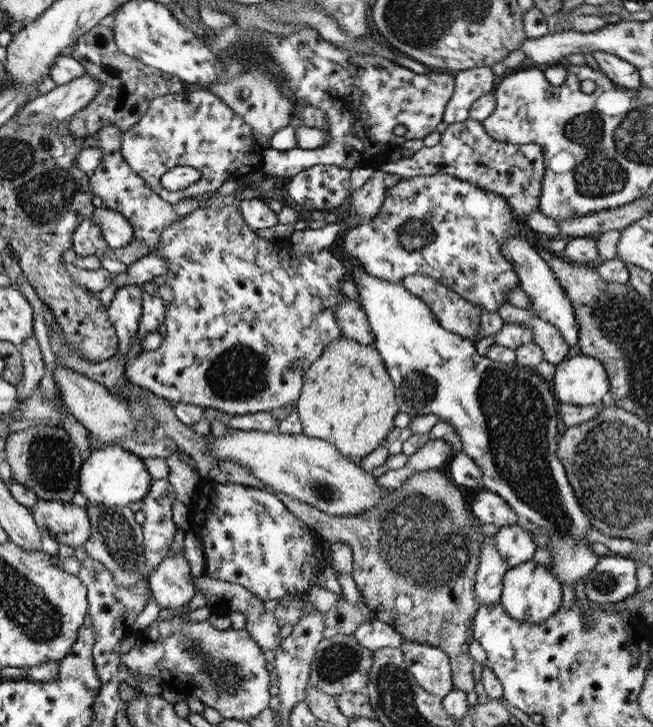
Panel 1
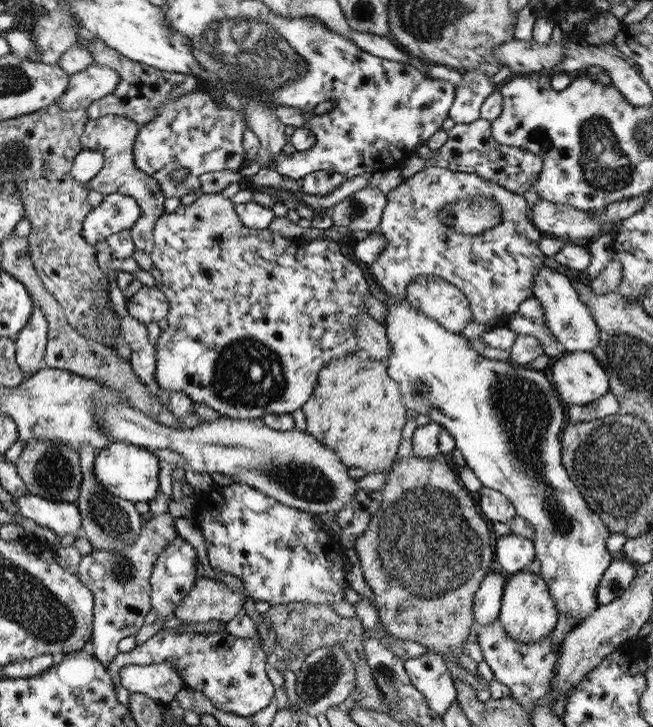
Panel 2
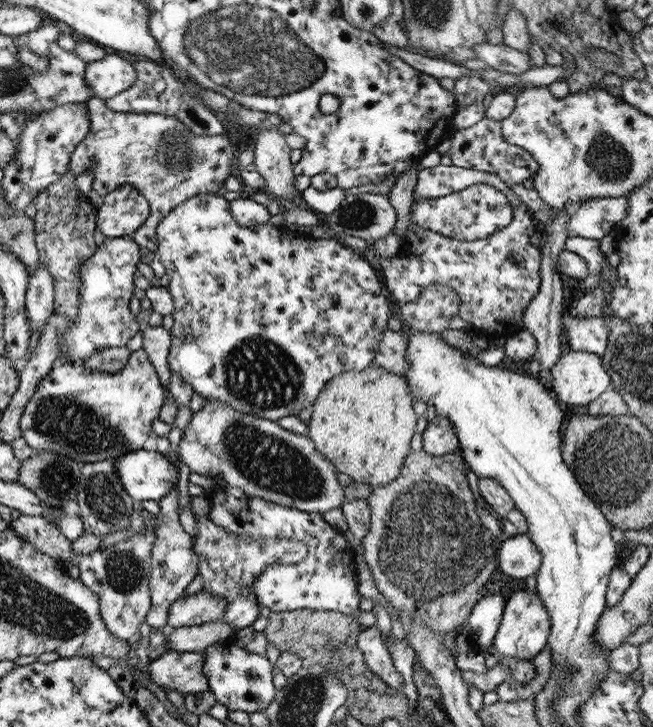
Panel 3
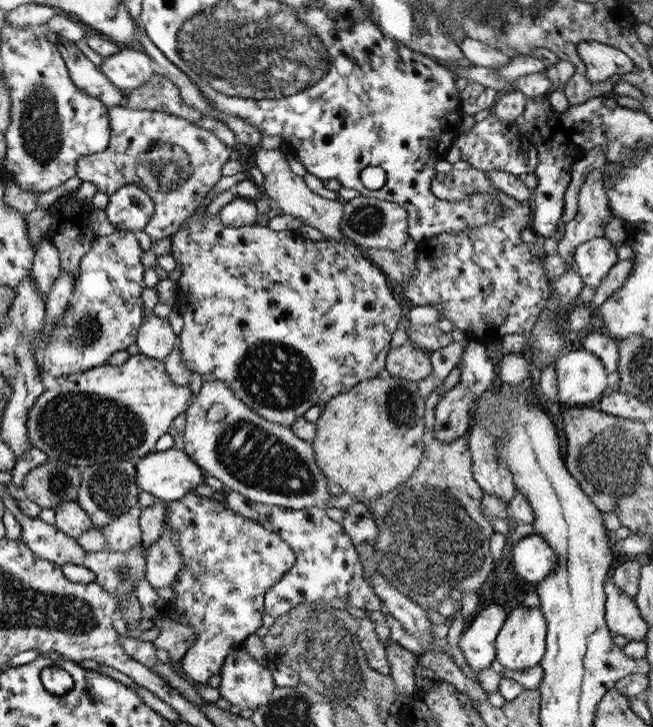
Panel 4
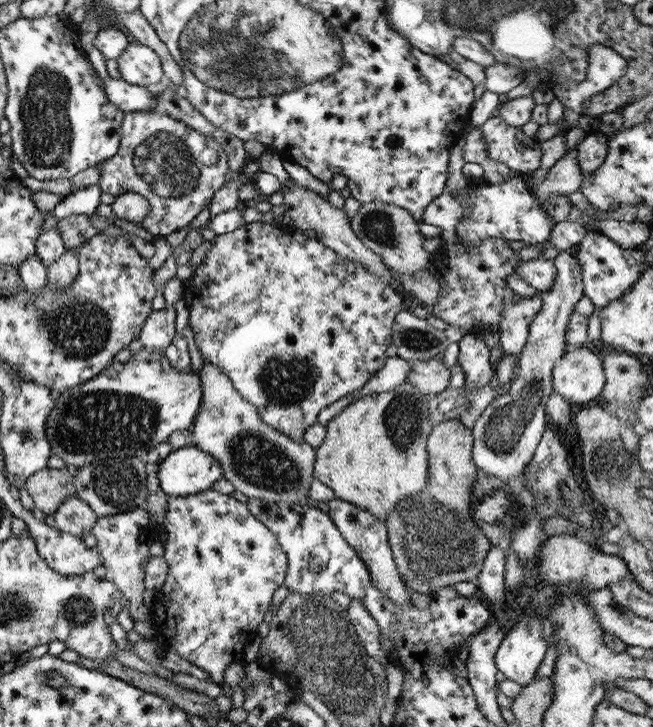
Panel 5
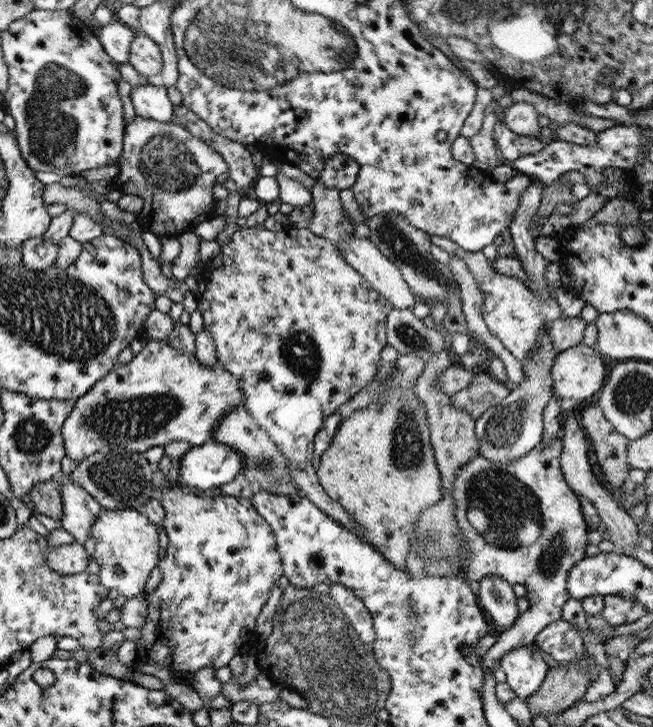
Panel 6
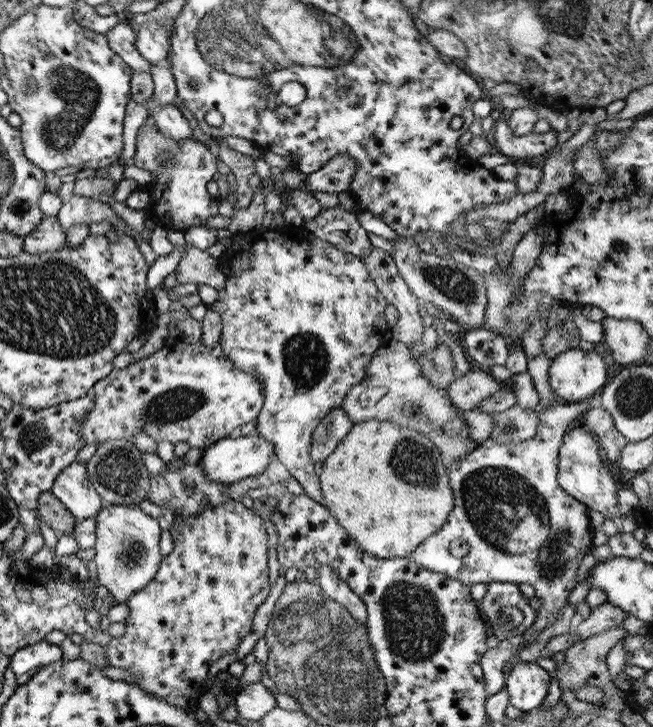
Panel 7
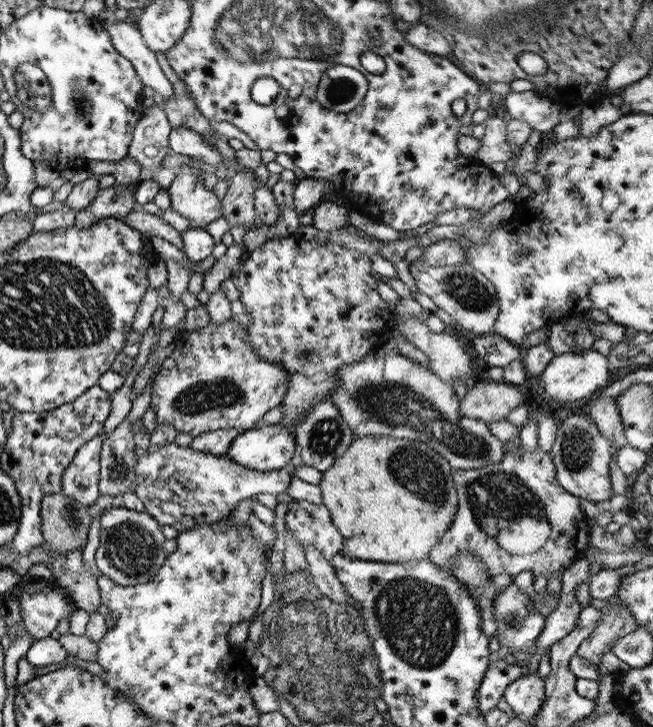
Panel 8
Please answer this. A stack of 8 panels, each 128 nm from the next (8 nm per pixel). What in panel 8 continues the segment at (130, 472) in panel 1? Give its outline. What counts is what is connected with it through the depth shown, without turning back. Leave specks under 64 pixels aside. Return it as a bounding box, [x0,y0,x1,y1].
[224,423,297,473]

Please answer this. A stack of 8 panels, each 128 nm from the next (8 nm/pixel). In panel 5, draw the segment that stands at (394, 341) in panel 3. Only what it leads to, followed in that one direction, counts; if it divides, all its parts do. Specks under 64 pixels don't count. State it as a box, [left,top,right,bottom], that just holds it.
[406,360,449,396]

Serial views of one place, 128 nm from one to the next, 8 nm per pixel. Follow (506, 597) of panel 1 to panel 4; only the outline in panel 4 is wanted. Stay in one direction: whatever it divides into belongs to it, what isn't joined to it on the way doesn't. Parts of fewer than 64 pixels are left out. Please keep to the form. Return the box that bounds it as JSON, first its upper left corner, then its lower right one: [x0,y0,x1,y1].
[494,605,546,671]

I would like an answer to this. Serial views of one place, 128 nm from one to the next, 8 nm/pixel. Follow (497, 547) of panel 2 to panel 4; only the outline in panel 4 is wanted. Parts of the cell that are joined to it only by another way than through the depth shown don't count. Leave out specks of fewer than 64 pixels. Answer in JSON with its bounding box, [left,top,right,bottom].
[509,535,556,583]

